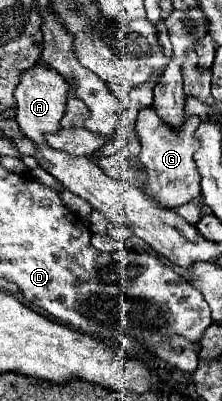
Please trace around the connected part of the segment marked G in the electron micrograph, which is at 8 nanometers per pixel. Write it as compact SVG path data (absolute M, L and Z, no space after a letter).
M146 106L138 112L136 118L136 132L140 136L142 152L138 162L146 170L146 188L154 194L162 206L176 208L200 196L198 184L198 170L194 164L194 152L200 148L200 140L196 138L196 130L200 124L200 116L186 116L182 128L172 128L166 124L154 110L154 106Z

